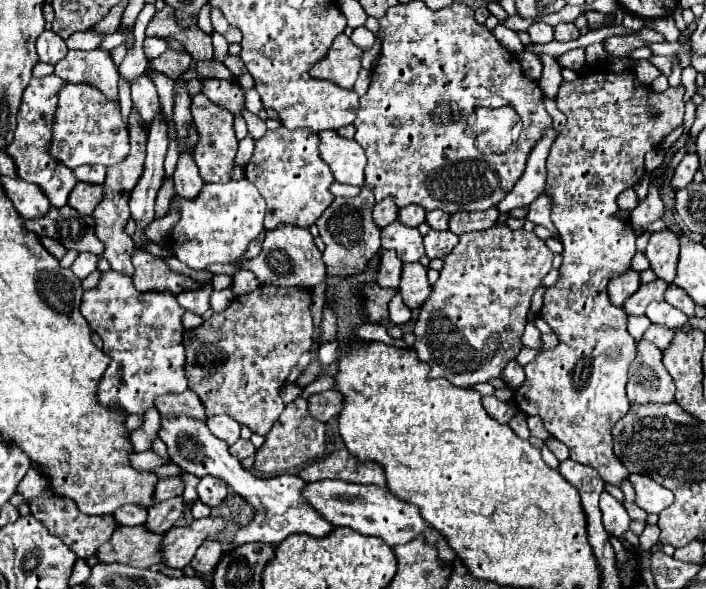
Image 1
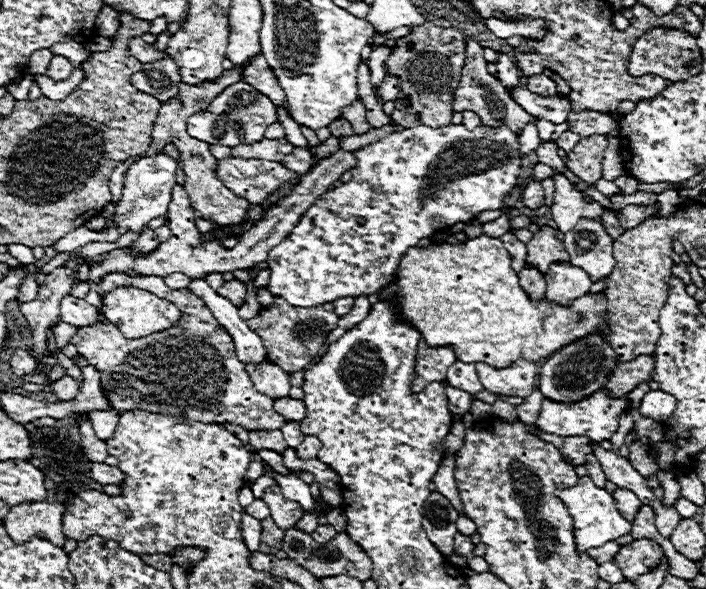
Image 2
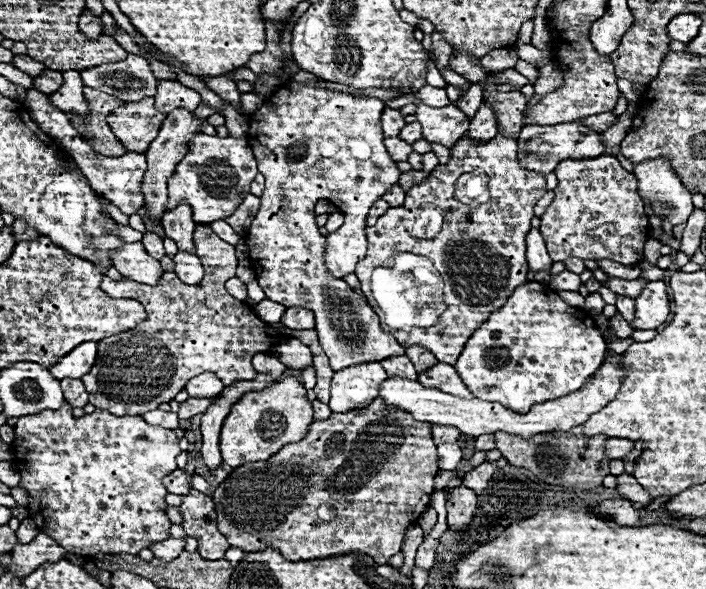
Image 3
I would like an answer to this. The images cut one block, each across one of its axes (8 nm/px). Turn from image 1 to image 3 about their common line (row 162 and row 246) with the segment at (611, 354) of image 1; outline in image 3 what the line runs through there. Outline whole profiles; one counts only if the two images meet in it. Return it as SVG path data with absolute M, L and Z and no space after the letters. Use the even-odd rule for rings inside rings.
M614 156L564 160L554 172L558 176L554 200L540 216L540 232L550 258L554 262L562 262L568 256L580 260L614 260L622 266L642 262L648 240L648 216L638 194L636 176L624 170Z

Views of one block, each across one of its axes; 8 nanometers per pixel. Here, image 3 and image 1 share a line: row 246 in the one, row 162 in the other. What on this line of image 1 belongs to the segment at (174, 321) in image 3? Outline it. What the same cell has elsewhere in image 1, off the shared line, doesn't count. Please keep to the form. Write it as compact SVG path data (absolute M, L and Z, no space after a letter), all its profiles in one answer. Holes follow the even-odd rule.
M196 94L192 100L192 116L198 130L198 146L194 150L194 160L200 168L200 176L204 182L230 182L230 166L234 166L234 156L238 150L238 140L234 136L234 116L220 108L218 104L210 102L204 94Z

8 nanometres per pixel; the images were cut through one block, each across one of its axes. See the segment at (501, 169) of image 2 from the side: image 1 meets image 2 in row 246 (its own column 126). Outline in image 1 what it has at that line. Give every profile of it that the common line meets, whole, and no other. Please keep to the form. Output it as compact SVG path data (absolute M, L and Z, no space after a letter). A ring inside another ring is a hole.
M106 272L98 280L98 284L84 292L82 296L82 316L88 326L98 332L104 340L104 352L112 358L106 372L100 378L98 400L104 406L122 408L128 414L146 414L150 406L154 406L154 398L168 392L184 392L188 388L188 380L184 374L184 328L182 328L182 306L178 306L174 294L138 294L134 290L132 278L122 272Z

